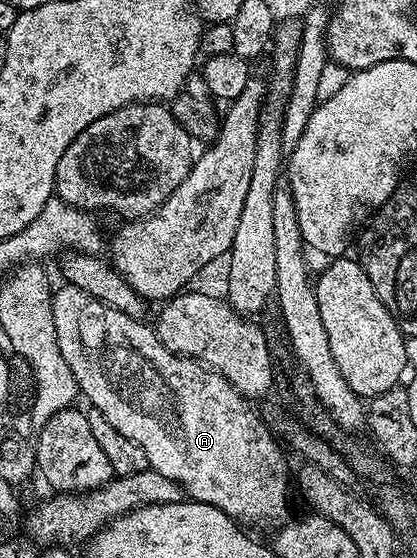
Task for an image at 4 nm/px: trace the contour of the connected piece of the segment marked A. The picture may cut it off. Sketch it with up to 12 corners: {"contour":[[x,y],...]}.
{"contour":[[68,284],[80,393],[242,527],[290,521],[282,443],[223,375]]}

